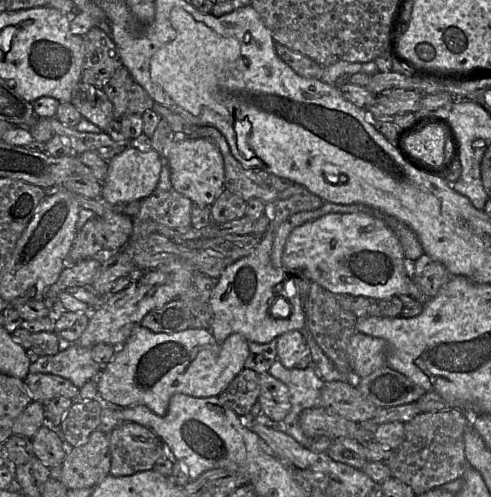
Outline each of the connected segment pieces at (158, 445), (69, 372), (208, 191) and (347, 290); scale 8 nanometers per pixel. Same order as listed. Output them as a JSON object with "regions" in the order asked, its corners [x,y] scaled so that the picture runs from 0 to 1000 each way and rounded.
{"regions":[[[[251,849],[222,873],[226,940],[224,954],[236,960],[265,958],[310,946],[326,922],[340,922],[336,891],[305,863],[267,849]]],[[[141,688],[141,698],[114,714],[81,716],[71,728],[63,730],[59,751],[116,755],[143,765],[159,781],[165,781],[179,767],[196,763],[208,740],[208,734],[189,724],[185,700]]],[[[424,278],[358,280],[334,322],[346,338],[352,378],[395,412],[428,416],[456,380],[456,330],[444,298]]],[[[737,427],[670,429],[603,457],[574,509],[574,537],[623,555],[680,592],[776,606],[821,592],[837,537],[819,493],[778,443]]]]}

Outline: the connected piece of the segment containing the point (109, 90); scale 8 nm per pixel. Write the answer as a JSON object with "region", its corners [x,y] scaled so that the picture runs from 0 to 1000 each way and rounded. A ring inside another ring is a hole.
{"region":[[[251,133],[210,171],[208,183],[228,207],[236,239],[261,229],[289,231],[308,221],[314,205]]]}

